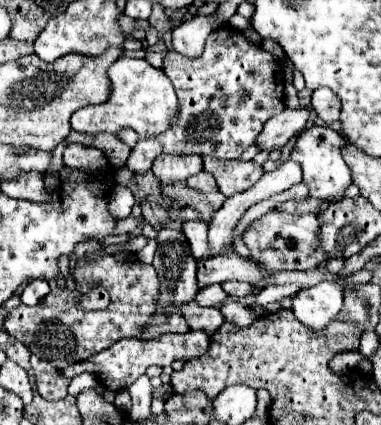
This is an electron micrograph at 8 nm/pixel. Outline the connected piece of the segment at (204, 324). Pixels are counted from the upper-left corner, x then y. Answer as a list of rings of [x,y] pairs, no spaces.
[[[196,302],[184,304],[184,318],[188,320],[190,330],[200,330],[212,336],[224,322],[224,316],[218,308],[202,308]]]

